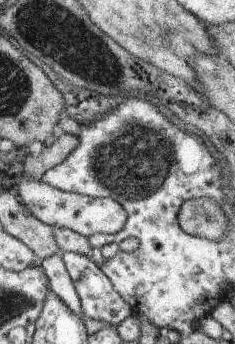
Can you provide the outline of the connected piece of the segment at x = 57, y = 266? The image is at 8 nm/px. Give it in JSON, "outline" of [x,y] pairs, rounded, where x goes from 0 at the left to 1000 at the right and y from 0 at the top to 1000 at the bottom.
{"outline":[[[264,735],[226,738],[221,747],[170,759],[179,782],[209,811],[209,840],[247,860],[260,875],[277,878],[315,910],[357,916],[349,878],[315,834],[311,817],[268,767]]]}

